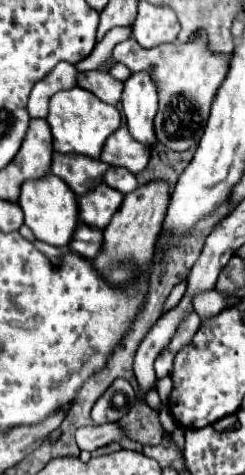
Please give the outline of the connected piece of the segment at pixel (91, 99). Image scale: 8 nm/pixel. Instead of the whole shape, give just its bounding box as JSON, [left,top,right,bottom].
[47,88,121,158]

